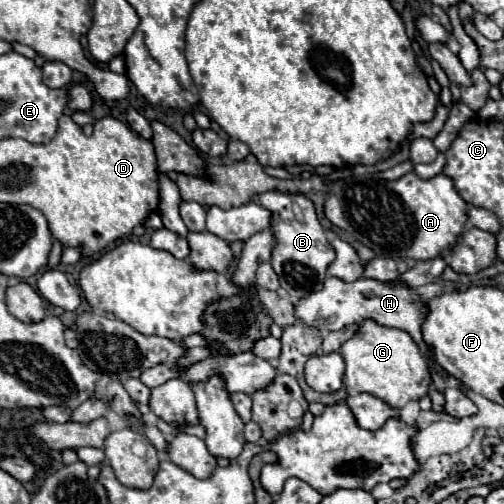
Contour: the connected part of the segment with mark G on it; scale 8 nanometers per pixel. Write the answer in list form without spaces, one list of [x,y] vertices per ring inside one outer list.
[[[373,319],[359,323],[355,335],[341,347],[345,361],[343,383],[353,391],[371,393],[395,409],[405,407],[413,399],[427,395],[431,385],[431,373],[427,361],[421,357],[417,343],[403,329],[391,329],[377,325]]]

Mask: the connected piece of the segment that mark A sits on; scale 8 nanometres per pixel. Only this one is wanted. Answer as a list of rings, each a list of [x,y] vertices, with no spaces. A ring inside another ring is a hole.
[[[413,171],[397,181],[341,179],[329,185],[325,201],[327,219],[355,235],[363,245],[385,257],[411,257],[415,261],[435,259],[443,251],[451,251],[465,231],[467,211],[469,203],[443,173],[433,179],[419,179]]]

